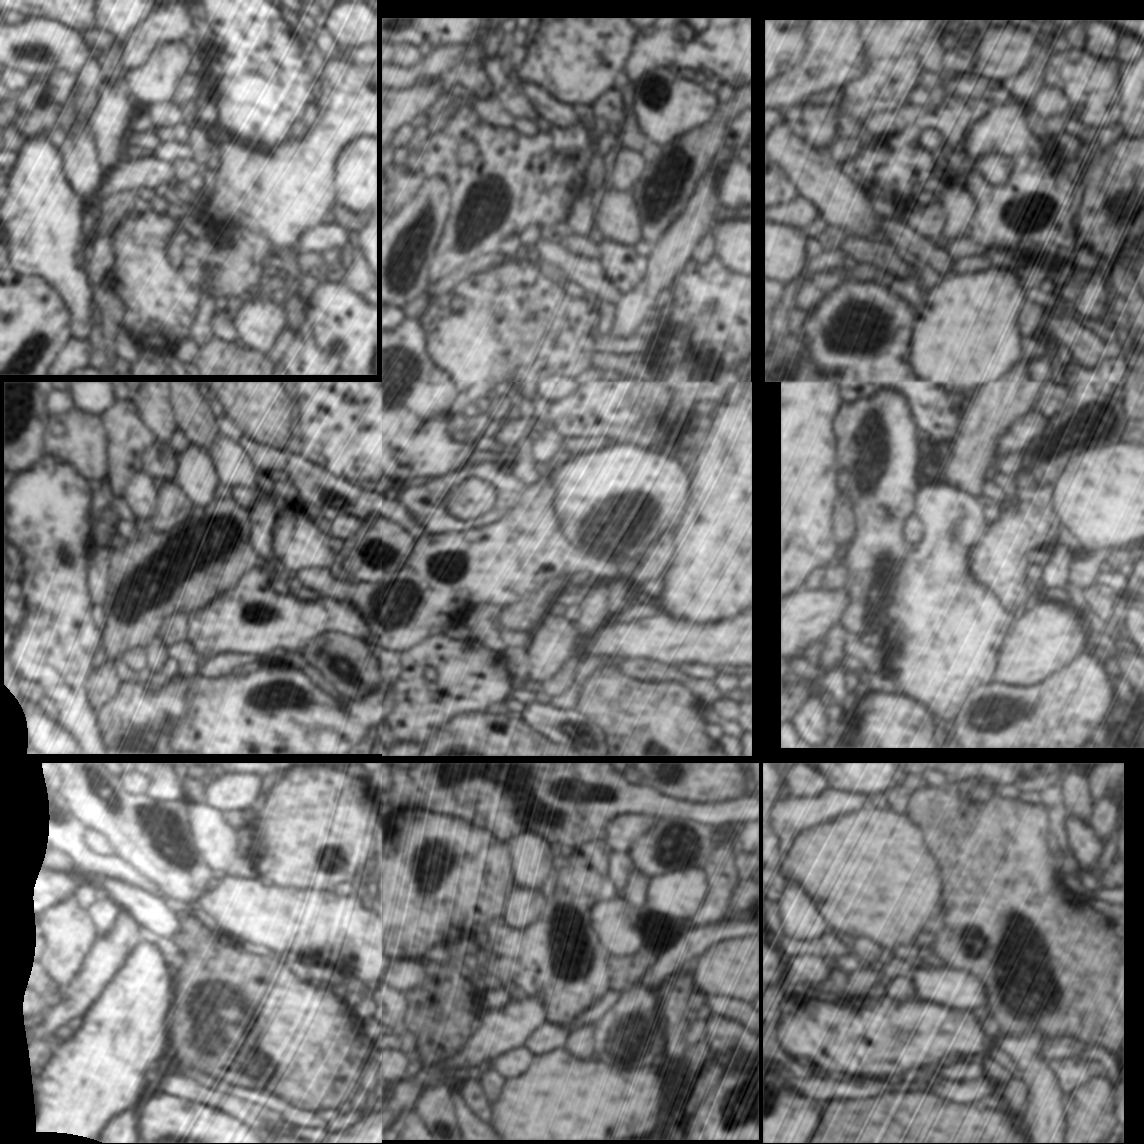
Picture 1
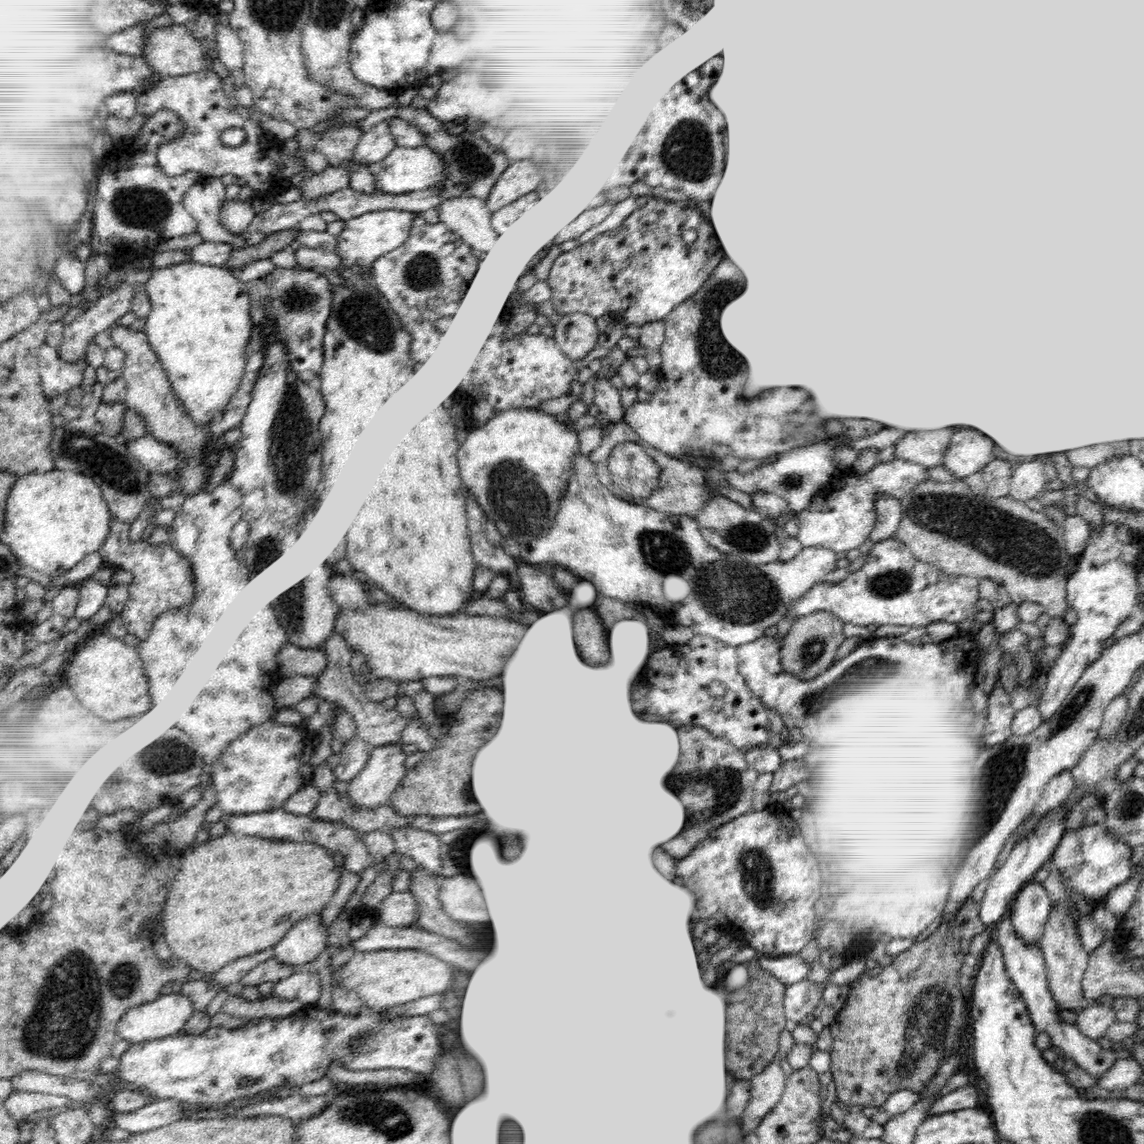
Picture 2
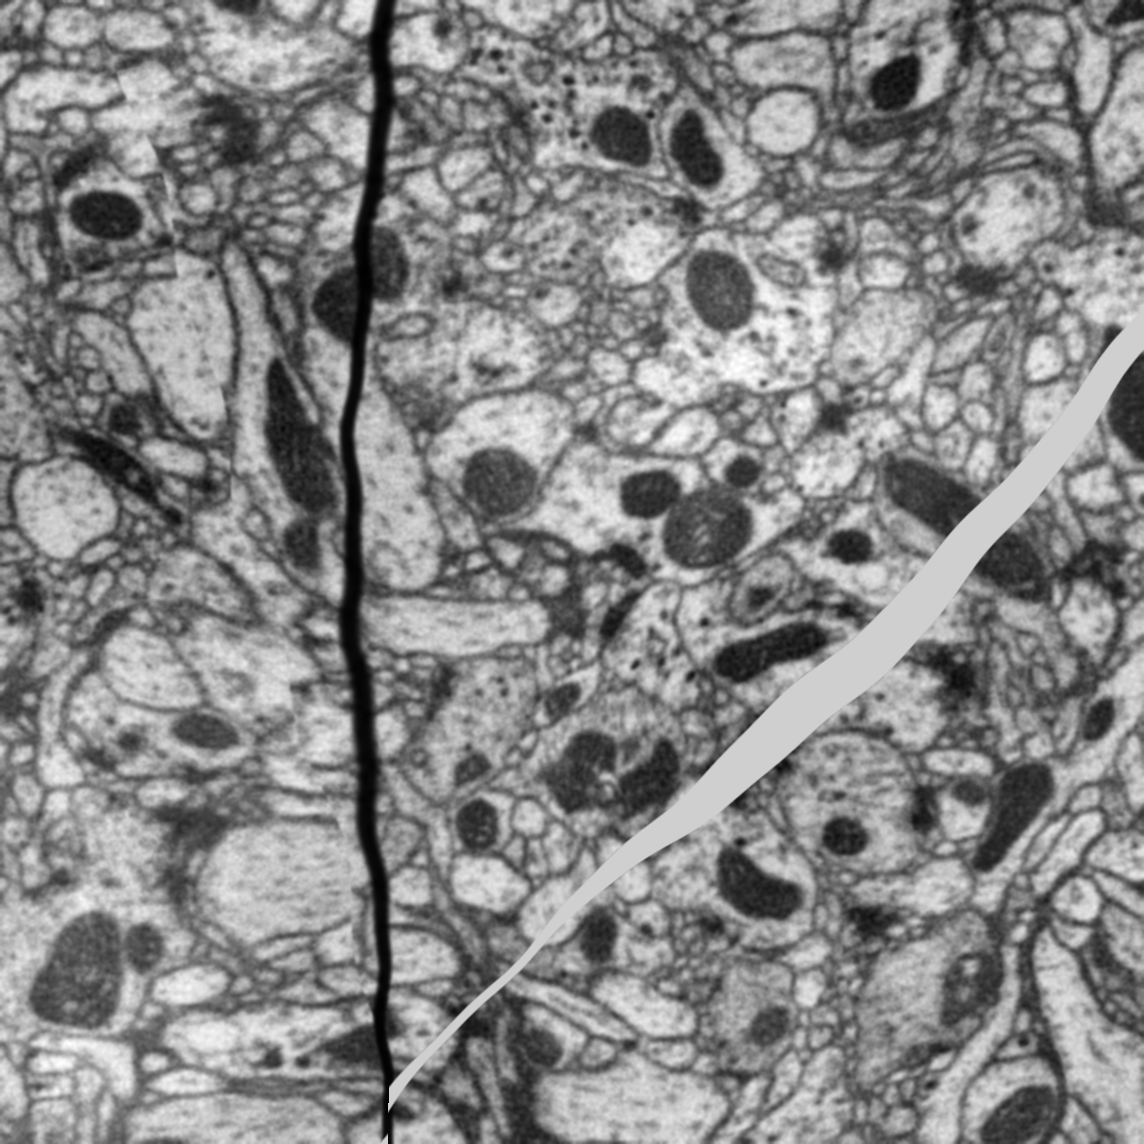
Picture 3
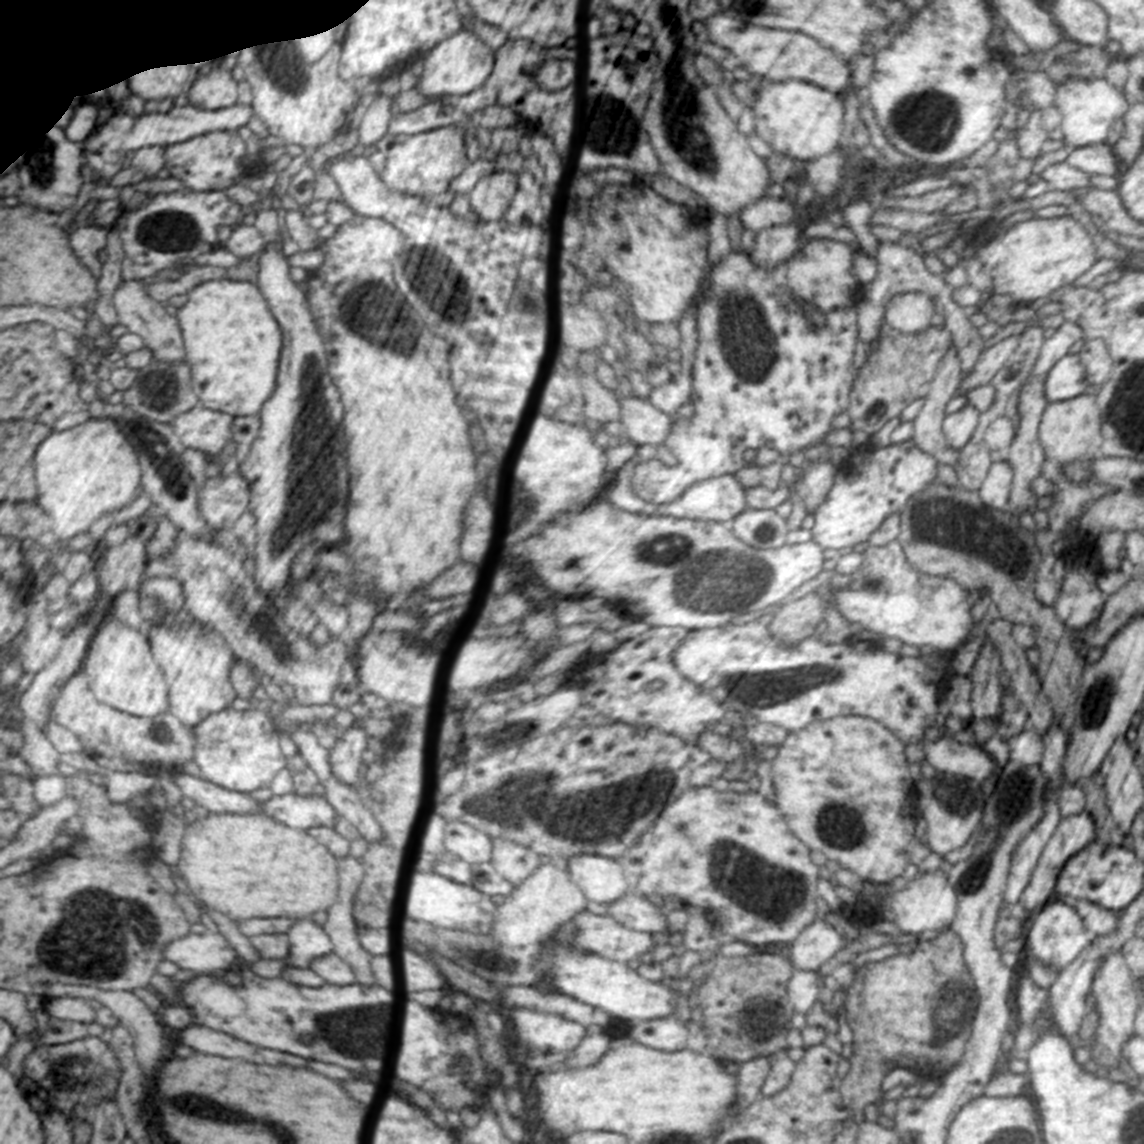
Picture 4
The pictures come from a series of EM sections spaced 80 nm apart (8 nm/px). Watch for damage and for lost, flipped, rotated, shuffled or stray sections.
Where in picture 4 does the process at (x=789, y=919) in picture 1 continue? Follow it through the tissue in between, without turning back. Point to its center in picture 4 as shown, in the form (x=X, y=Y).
(x=310, y=939)

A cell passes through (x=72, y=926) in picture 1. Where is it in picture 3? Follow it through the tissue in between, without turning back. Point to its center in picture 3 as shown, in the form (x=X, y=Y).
(x=1128, y=947)

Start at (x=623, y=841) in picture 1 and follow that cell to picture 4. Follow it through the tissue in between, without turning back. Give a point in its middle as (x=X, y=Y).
(x=468, y=843)

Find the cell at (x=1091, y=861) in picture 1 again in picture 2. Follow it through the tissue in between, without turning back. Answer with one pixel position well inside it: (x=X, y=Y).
(x=4, y=836)

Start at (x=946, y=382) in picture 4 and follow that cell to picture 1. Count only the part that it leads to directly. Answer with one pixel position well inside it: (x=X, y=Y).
(x=232, y=465)

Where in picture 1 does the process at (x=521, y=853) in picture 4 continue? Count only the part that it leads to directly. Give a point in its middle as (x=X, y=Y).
(x=562, y=961)

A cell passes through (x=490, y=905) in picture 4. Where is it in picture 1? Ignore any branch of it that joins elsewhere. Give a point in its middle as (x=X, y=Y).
(x=679, y=895)

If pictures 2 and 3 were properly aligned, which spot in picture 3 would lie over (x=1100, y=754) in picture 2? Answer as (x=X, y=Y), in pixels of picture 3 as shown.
(x=1125, y=775)

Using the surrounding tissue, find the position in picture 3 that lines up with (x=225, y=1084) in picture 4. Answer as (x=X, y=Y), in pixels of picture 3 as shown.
(x=210, y=1123)

